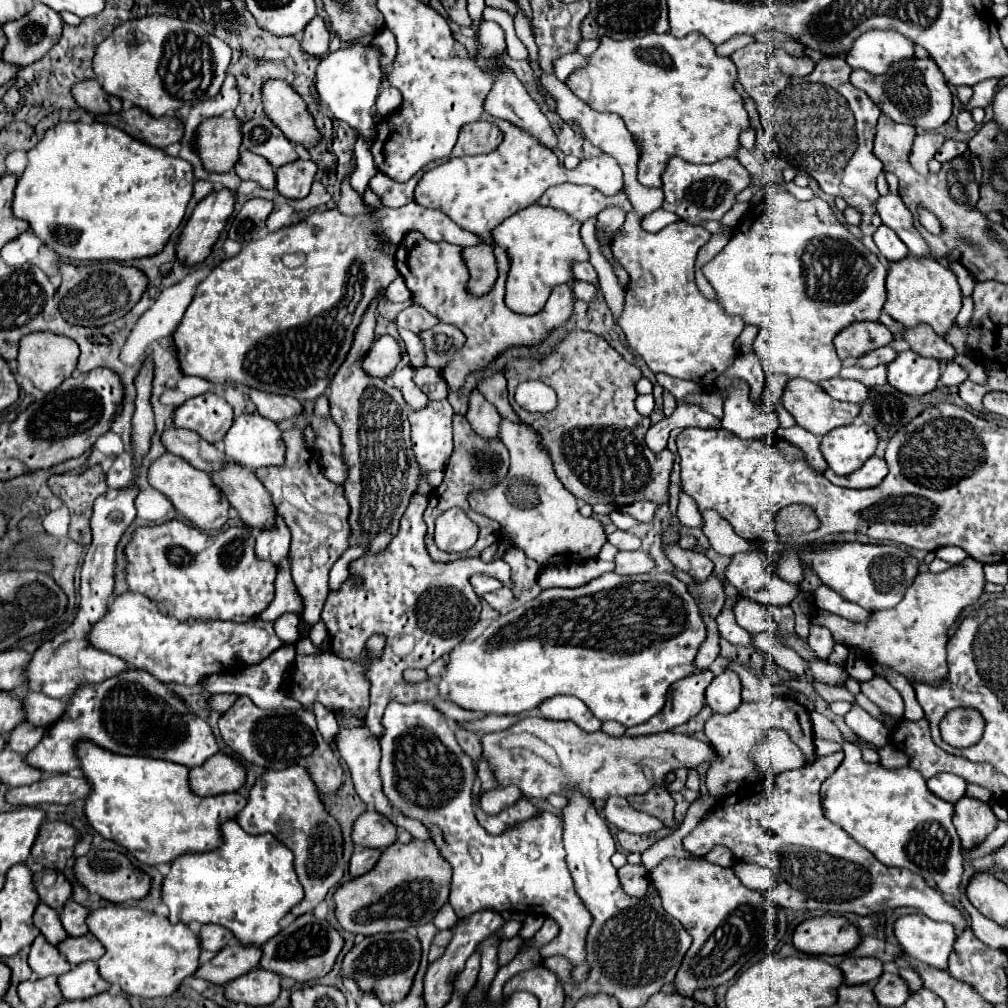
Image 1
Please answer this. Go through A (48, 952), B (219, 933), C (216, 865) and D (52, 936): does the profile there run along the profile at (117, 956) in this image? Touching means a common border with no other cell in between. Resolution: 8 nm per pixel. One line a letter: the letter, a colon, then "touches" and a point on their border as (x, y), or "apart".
A: apart
B: touches (199, 942)
C: touches (176, 923)
D: apart

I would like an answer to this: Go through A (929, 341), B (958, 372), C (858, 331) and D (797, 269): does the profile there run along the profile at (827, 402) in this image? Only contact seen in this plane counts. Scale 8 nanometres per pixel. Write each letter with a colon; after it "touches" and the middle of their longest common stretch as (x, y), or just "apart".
A: apart
B: apart
C: apart
D: touches (805, 379)

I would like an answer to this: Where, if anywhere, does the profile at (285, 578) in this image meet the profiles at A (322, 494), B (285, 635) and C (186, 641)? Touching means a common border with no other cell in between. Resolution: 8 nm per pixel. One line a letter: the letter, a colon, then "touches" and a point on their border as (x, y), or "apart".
A: touches (295, 584)
B: touches (284, 613)
C: touches (264, 621)

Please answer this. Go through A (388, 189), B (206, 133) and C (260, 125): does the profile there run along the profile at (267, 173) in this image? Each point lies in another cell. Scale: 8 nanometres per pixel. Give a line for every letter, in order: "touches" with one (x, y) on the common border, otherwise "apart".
A: apart
B: touches (237, 160)
C: touches (260, 156)

